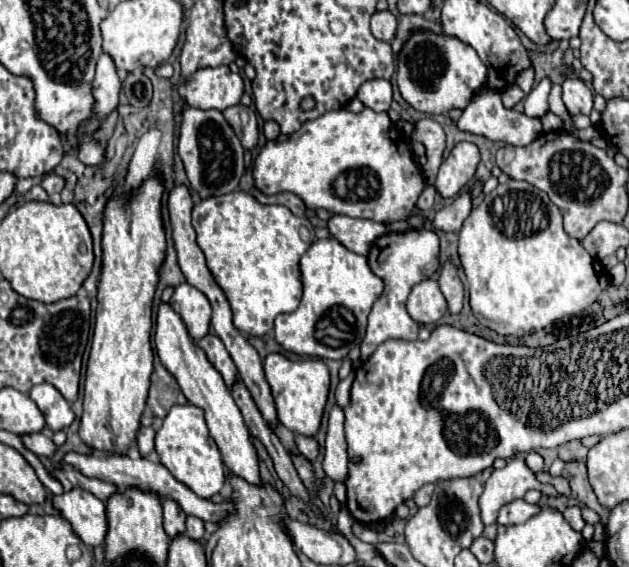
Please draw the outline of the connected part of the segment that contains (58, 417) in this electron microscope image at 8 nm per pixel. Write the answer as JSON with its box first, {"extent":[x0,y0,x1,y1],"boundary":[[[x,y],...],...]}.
{"extent":[29,383,75,431],"boundary":[[[51,383],[35,385],[29,391],[29,397],[35,401],[39,411],[45,415],[47,427],[51,427],[53,431],[65,429],[65,427],[69,427],[73,423],[75,415],[71,411],[69,401]]]}

